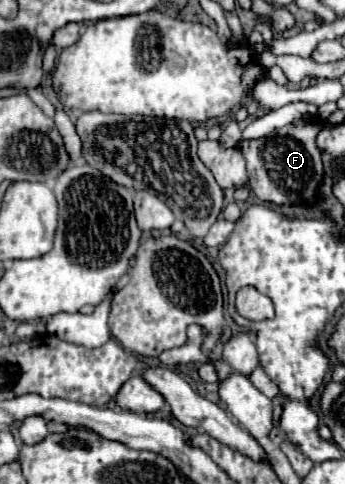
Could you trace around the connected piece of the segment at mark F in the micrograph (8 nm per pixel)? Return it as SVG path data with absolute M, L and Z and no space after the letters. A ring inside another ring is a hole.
M281 127L265 139L255 139L251 143L239 145L247 159L249 187L261 201L267 201L277 207L313 207L323 199L319 187L323 185L325 167L321 151L315 147L317 131L319 127Z

